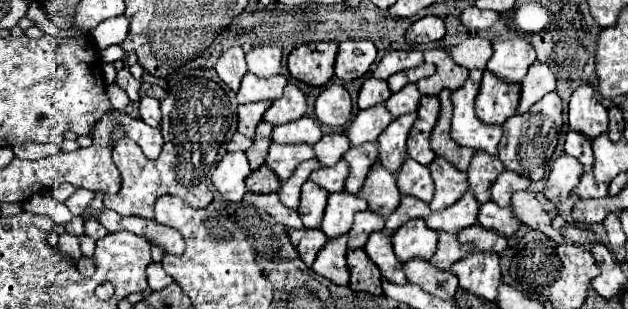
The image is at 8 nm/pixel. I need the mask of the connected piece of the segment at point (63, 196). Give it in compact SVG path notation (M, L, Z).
M59 184L59 186L55 186L51 192L53 192L53 196L55 196L59 202L65 202L73 192L77 192L77 186L73 186L73 184Z

